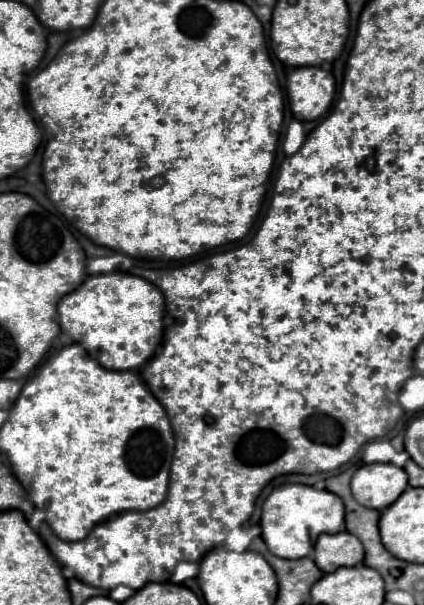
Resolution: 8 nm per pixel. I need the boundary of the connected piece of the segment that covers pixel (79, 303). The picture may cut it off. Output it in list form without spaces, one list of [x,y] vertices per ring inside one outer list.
[[[111,272],[87,276],[75,292],[63,296],[57,310],[63,334],[79,342],[89,356],[109,370],[141,368],[161,342],[163,294],[155,284],[133,274]]]

